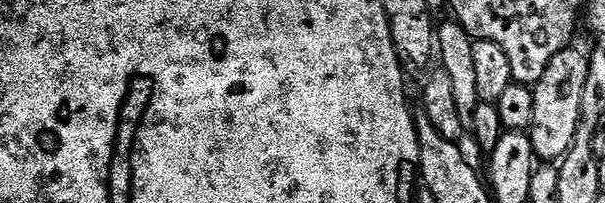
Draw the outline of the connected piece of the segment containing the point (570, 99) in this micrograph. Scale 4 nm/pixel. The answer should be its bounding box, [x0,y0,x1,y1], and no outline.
[527,46,586,162]

